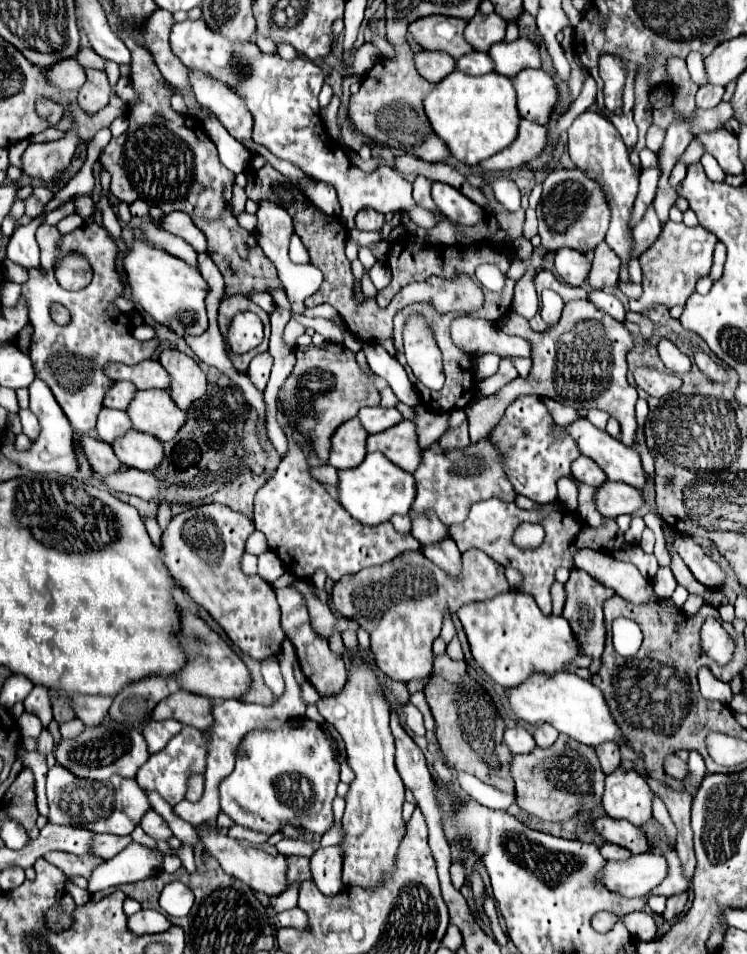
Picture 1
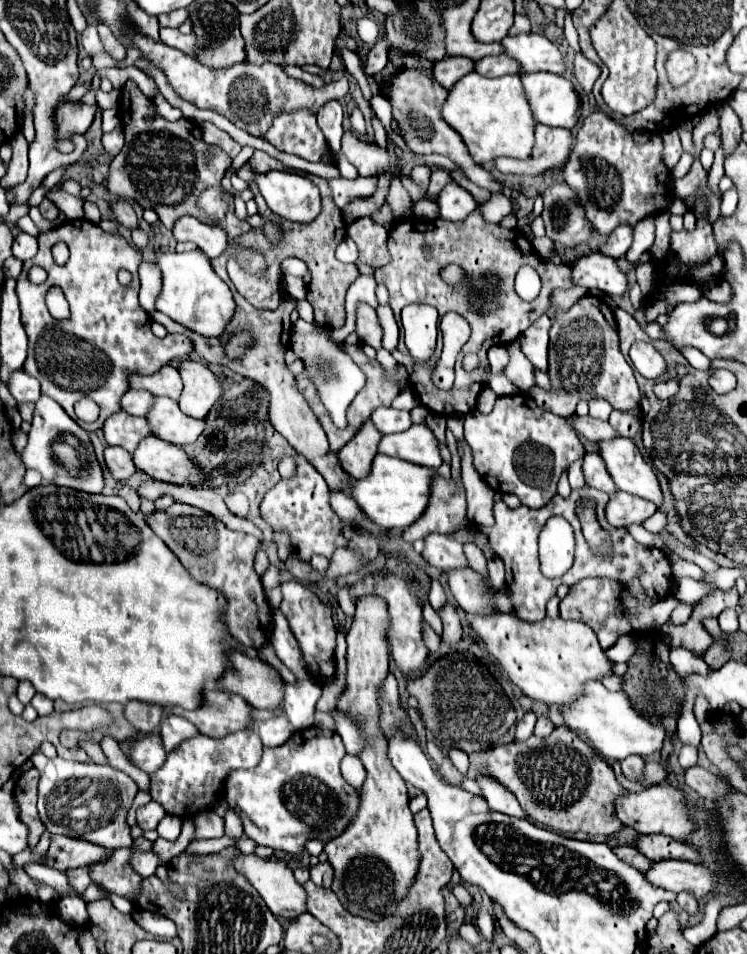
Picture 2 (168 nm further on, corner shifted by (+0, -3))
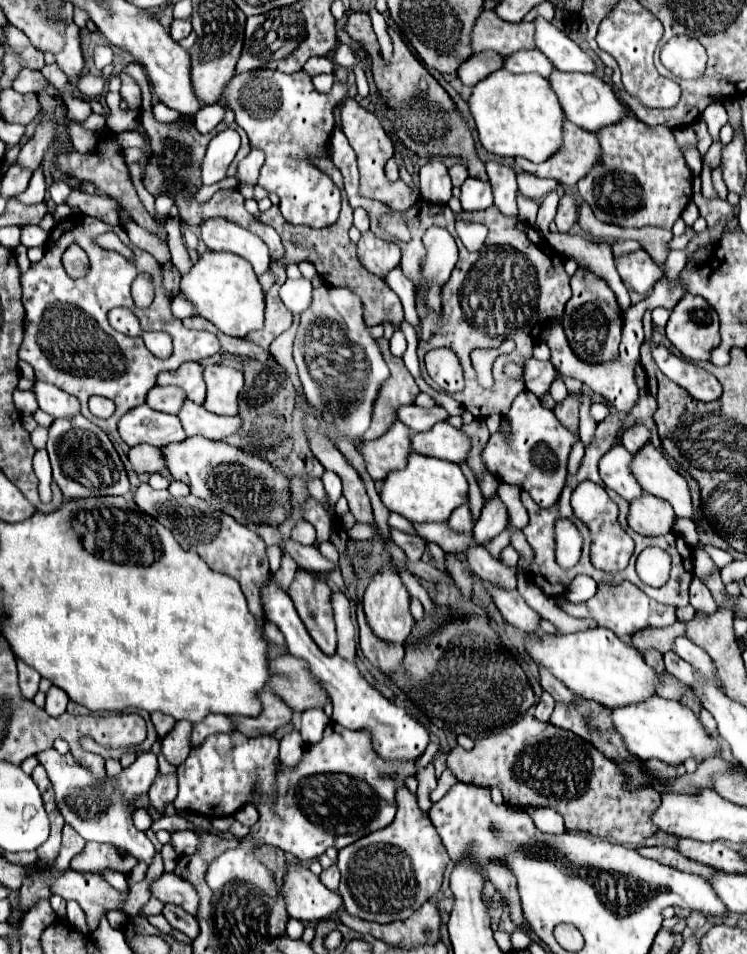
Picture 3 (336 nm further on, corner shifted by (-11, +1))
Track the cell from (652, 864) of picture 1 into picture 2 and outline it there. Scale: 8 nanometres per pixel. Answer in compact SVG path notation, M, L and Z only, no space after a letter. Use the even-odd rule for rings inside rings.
M682 860L654 862L644 876L650 884L656 884L664 890L672 890L672 892L688 890L694 894L696 900L706 898L716 884L710 870L694 862L682 862Z

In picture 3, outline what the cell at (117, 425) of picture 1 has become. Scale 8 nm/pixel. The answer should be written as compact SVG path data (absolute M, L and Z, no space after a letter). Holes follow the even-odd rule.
M147 404L133 408L119 420L119 434L129 446L145 442L165 448L167 444L187 440L187 434L177 416L157 412Z

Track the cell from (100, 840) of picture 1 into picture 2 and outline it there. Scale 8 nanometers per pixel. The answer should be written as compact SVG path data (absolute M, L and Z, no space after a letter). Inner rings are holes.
M52 836L46 866L58 868L58 870L70 870L70 868L80 868L80 866L92 864L92 862L104 860L110 854L112 854L112 850L98 846L98 844L88 844L88 840Z

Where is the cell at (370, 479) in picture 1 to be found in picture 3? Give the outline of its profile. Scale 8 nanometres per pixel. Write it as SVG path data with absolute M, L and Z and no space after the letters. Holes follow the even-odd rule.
M413 452L407 468L391 472L385 478L381 500L391 512L401 514L409 522L447 522L451 512L467 502L467 492L469 484L459 464Z

